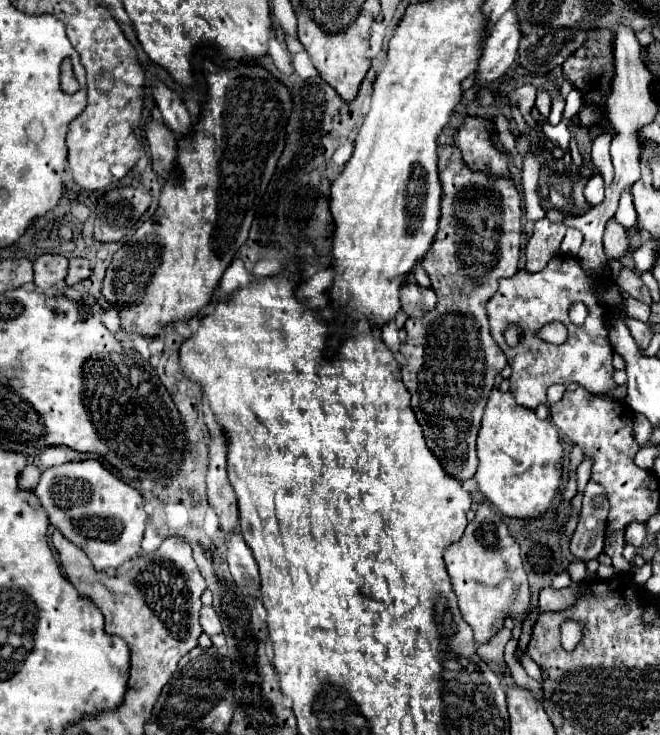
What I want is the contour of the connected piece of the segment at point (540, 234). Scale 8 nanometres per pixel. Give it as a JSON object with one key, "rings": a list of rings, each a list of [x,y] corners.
{"rings":[[[542,218],[534,226],[534,234],[526,246],[526,270],[538,272],[542,270],[550,258],[554,258],[560,250],[562,236],[566,234],[564,224],[554,224],[548,218]]]}

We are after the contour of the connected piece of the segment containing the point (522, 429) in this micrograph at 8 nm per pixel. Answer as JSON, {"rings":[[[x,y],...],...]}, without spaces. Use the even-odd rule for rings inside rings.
{"rings":[[[494,388],[484,408],[476,452],[480,462],[474,480],[494,508],[522,520],[540,518],[548,510],[560,486],[564,454],[558,428],[550,420],[538,420],[534,410],[518,406],[510,392]]]}

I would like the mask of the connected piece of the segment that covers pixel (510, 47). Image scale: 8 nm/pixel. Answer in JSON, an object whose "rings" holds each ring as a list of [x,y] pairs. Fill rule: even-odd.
{"rings":[[[514,4],[506,14],[494,24],[484,44],[484,54],[478,66],[478,84],[488,84],[504,76],[518,54],[522,32],[518,28],[518,18],[514,18]]]}

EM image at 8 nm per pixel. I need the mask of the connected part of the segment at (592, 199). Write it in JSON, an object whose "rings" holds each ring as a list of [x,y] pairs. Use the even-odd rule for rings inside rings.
{"rings":[[[596,172],[596,174],[590,178],[590,182],[586,184],[584,196],[586,196],[586,200],[588,200],[592,206],[596,206],[596,204],[602,202],[602,196],[604,196],[604,178],[602,178],[600,172]]]}

